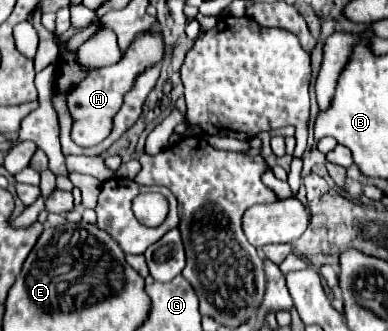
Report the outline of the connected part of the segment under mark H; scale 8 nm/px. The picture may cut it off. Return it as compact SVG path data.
M145 32L137 36L137 40L129 46L129 50L123 54L123 58L117 64L105 66L97 72L91 72L73 94L69 94L69 112L73 116L73 128L71 128L71 140L79 146L95 146L97 142L103 142L113 128L113 118L121 108L123 94L133 84L133 78L139 74L139 70L145 70L147 66L153 66L163 56L163 40L157 32Z

